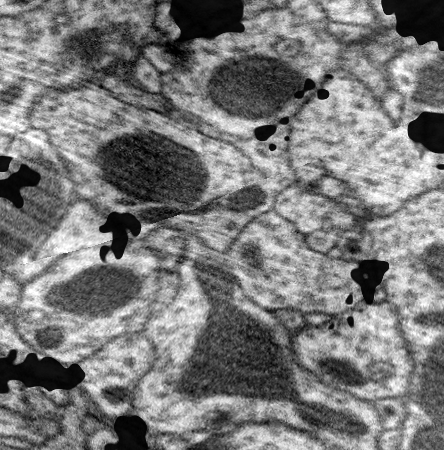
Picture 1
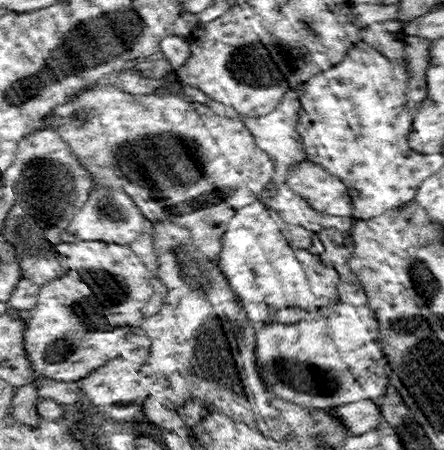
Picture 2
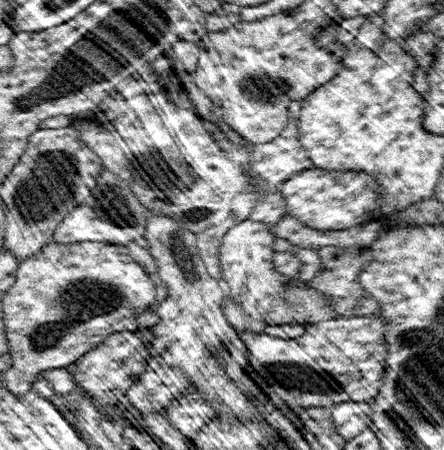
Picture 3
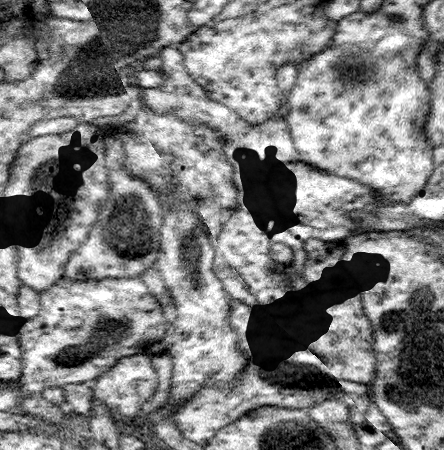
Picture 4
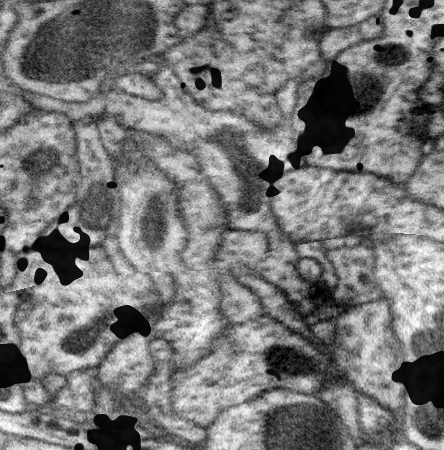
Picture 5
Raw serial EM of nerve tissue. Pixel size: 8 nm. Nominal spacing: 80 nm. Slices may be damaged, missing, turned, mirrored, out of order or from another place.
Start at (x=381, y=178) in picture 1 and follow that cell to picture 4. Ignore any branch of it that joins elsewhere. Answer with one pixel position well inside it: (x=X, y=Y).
(x=360, y=107)

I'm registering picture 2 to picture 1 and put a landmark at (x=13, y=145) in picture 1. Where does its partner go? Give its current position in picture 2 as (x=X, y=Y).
(x=22, y=149)

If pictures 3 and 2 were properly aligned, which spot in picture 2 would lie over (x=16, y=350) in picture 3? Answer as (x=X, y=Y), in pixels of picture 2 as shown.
(x=30, y=364)

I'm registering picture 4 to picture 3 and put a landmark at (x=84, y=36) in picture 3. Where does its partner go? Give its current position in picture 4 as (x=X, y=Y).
(x=95, y=41)

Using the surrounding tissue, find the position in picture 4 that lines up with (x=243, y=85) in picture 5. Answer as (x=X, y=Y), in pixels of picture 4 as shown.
(x=246, y=65)

